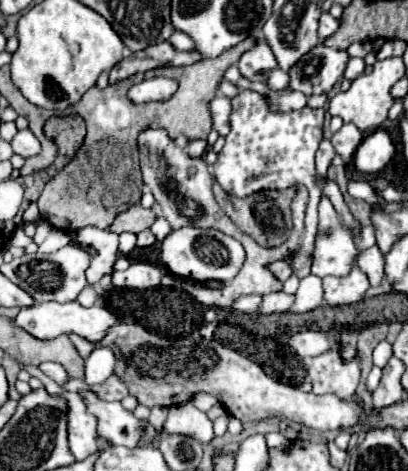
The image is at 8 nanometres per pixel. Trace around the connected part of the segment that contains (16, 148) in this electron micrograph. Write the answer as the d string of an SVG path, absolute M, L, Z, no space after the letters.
M18 130L18 134L12 138L11 147L14 154L20 154L22 158L36 156L40 152L40 142L30 130Z

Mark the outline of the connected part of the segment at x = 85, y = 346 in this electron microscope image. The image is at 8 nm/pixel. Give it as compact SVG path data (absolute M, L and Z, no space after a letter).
M70 334L70 340L72 340L72 344L76 346L76 350L80 352L80 356L82 356L82 358L88 358L88 356L90 356L90 352L96 348L92 342L84 340L84 338L82 338L82 336L78 336L78 334Z

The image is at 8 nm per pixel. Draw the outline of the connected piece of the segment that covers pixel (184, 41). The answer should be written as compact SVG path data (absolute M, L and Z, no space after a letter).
M174 32L168 42L176 48L176 50L184 50L184 52L190 52L194 50L194 40L190 40L190 36L186 36L184 32Z

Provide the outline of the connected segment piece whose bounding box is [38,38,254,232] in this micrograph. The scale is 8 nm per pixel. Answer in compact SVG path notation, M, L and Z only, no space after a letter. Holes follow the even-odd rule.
M246 38L234 48L222 52L218 58L202 58L196 64L180 66L180 68L154 68L144 74L134 74L126 80L120 80L118 84L110 84L104 90L92 86L76 104L68 106L62 116L68 114L80 114L86 120L86 138L80 150L76 152L74 160L70 160L58 174L54 174L40 198L38 208L42 220L52 224L54 228L76 232L86 226L94 226L100 230L110 228L114 218L128 210L130 206L140 202L142 196L142 174L140 174L140 160L138 160L138 134L148 128L164 128L168 130L168 136L172 140L178 140L184 136L190 140L204 140L208 136L210 128L210 112L206 112L206 104L214 98L216 86L222 80L226 68L230 64L236 64L242 52L254 44L254 38ZM144 78L174 78L180 82L178 92L168 102L150 102L142 106L130 104L126 100L126 92L132 84L142 82Z

